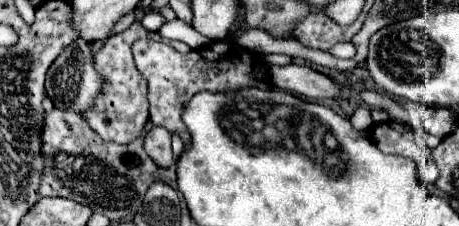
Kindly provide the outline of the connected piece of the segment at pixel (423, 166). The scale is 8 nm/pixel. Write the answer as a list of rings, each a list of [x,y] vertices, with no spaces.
[[[383,122],[371,128],[371,140],[385,154],[411,158],[419,168],[419,178],[423,182],[435,182],[439,170],[431,160],[431,150],[415,128],[407,128],[395,122]]]

